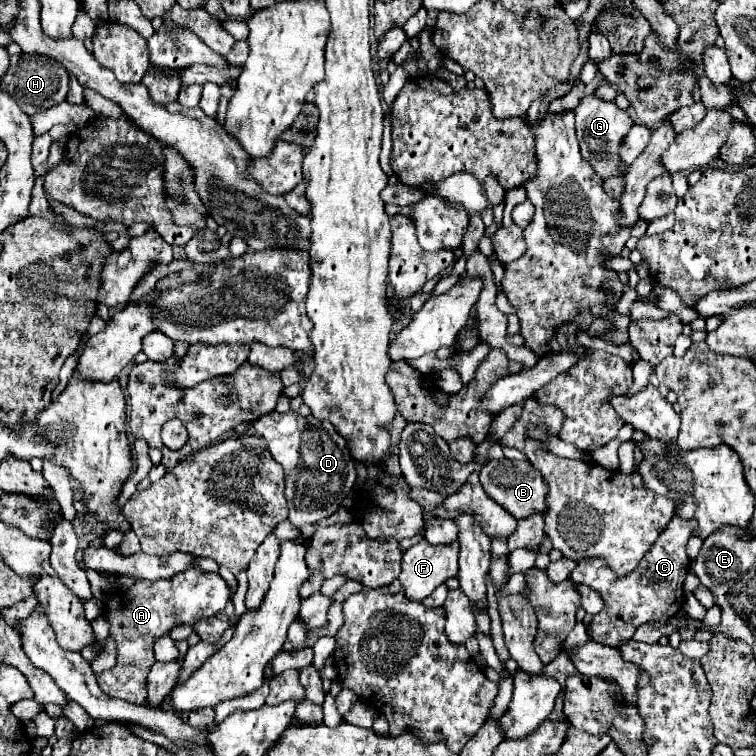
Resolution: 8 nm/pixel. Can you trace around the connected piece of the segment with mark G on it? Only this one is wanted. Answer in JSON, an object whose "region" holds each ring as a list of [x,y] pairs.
{"region":[[[584,96],[576,108],[576,134],[584,160],[588,160],[600,178],[624,178],[628,166],[620,160],[620,148],[630,128],[634,126],[630,114],[620,110],[614,102],[604,102],[596,96]]]}

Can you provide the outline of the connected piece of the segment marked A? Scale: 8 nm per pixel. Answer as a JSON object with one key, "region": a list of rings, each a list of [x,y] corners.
{"region":[[[188,568],[168,580],[136,580],[130,590],[116,592],[104,606],[104,616],[110,624],[110,636],[118,648],[118,662],[114,668],[98,676],[98,684],[104,694],[122,698],[134,704],[144,704],[148,696],[146,676],[156,662],[152,642],[170,634],[174,626],[194,626],[202,618],[210,618],[224,610],[230,600],[230,588],[218,574],[202,572],[200,568]]]}

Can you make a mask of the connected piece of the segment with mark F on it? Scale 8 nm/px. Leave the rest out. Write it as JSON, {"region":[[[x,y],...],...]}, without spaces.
{"region":[[[426,540],[408,548],[402,554],[400,584],[408,600],[424,600],[436,586],[456,576],[458,572],[458,542],[432,546]]]}

